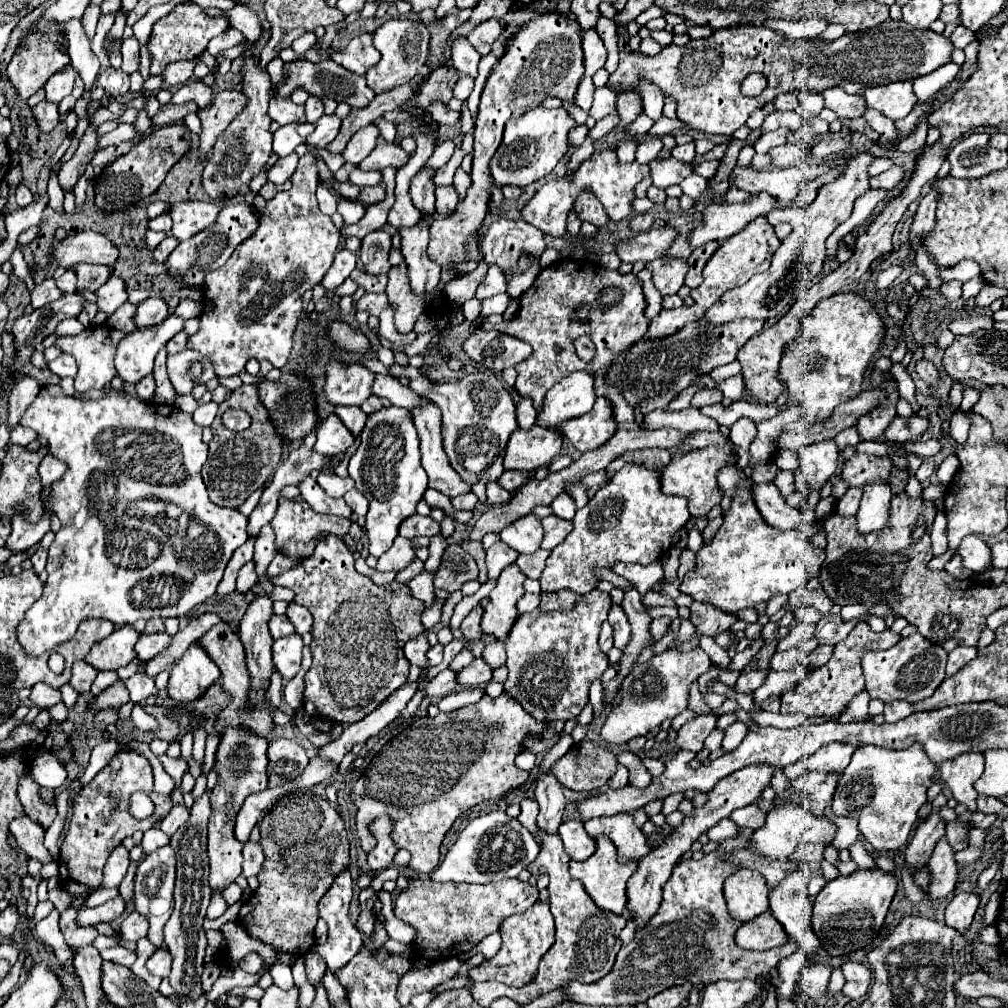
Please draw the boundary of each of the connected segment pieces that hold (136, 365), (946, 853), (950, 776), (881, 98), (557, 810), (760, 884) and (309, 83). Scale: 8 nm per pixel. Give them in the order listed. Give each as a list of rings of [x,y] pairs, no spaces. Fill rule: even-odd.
[[[170,315],[160,325],[134,329],[124,335],[116,351],[118,375],[128,383],[138,383],[144,375],[152,373],[154,357],[168,343],[168,339],[174,337],[174,333],[182,331],[182,327],[184,321],[176,315]]]
[[[942,837],[936,843],[934,853],[926,867],[930,871],[930,885],[928,885],[930,899],[942,899],[950,891],[954,891],[956,881],[958,881],[958,867],[954,863],[954,851],[948,845],[946,837]]]
[[[964,753],[958,755],[958,759],[950,759],[940,763],[940,779],[948,785],[952,797],[966,805],[970,813],[976,813],[976,789],[974,781],[982,775],[984,771],[984,759],[982,753]]]
[[[898,81],[882,87],[870,87],[864,91],[864,99],[868,107],[880,111],[888,119],[904,119],[916,103],[912,81]]]
[[[546,771],[538,777],[536,785],[536,801],[540,805],[540,815],[538,815],[538,827],[546,829],[550,833],[556,833],[556,827],[562,823],[562,811],[568,803],[568,799],[584,799],[586,795],[576,793],[566,789],[554,775],[552,771]]]
[[[742,867],[724,882],[724,897],[734,919],[746,923],[768,909],[768,887],[764,875]]]
[[[296,59],[296,61],[284,63],[284,81],[274,87],[274,97],[286,99],[300,87],[306,89],[310,95],[328,97],[328,99],[334,99],[334,101],[344,101],[350,107],[366,107],[366,103],[370,103],[370,99],[374,99],[374,91],[366,85],[364,77],[354,75],[352,71],[346,71],[342,65],[338,65],[334,61],[312,63],[312,61],[306,61],[306,59]]]

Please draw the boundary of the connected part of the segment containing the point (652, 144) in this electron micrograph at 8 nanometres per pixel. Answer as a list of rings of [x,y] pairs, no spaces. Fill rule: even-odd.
[[[656,137],[654,139],[646,139],[646,141],[640,141],[638,151],[636,151],[636,161],[638,163],[650,163],[660,153],[660,149],[662,149],[662,141],[656,139]]]

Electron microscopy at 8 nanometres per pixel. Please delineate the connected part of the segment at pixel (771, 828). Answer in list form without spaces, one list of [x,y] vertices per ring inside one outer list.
[[[786,803],[782,809],[770,811],[766,817],[764,827],[756,829],[750,839],[750,853],[766,857],[766,859],[780,859],[786,861],[794,853],[794,849],[800,843],[830,843],[834,839],[836,825],[830,821],[820,821],[804,807],[798,807],[794,803]]]

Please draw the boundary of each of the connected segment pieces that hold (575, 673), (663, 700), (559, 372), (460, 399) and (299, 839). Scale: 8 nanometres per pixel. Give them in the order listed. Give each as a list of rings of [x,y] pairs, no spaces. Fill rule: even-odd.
[[[590,591],[586,593],[586,599],[574,607],[574,611],[564,611],[558,615],[542,615],[540,609],[534,609],[528,615],[520,615],[510,629],[506,637],[506,667],[508,667],[508,679],[504,683],[504,689],[508,695],[512,695],[536,721],[552,723],[552,721],[568,721],[576,719],[580,711],[588,705],[588,689],[590,685],[610,667],[608,655],[600,651],[598,647],[598,635],[604,619],[608,617],[610,609],[610,595],[604,591]]]
[[[700,647],[692,651],[666,649],[654,655],[642,665],[634,665],[632,673],[622,681],[622,701],[614,707],[602,727],[602,737],[606,743],[626,743],[632,737],[646,735],[650,729],[660,727],[664,719],[674,719],[684,709],[688,709],[690,687],[698,681],[702,673],[712,667],[712,659]]]
[[[560,259],[560,261],[552,263],[550,267],[546,267],[534,281],[534,287],[530,287],[530,291],[526,291],[522,295],[520,309],[512,321],[504,321],[499,324],[487,322],[481,328],[506,333],[506,335],[518,337],[518,339],[526,341],[528,345],[532,345],[532,355],[516,365],[518,381],[514,385],[514,389],[522,397],[530,395],[534,408],[538,412],[542,409],[546,393],[562,377],[566,377],[574,371],[590,371],[594,375],[594,379],[596,379],[596,375],[602,377],[602,371],[606,371],[606,363],[610,363],[610,359],[614,359],[614,355],[618,355],[618,351],[624,351],[626,347],[630,347],[630,343],[642,339],[648,331],[648,321],[644,319],[644,307],[646,307],[646,303],[644,303],[644,295],[642,295],[642,281],[634,273],[622,275],[618,271],[608,271],[588,259]],[[584,307],[590,307],[590,309],[588,309],[586,319],[580,321],[578,311],[582,311]],[[580,335],[590,335],[594,339],[596,355],[590,363],[584,363],[576,357],[572,343]]]
[[[392,365],[390,367],[392,377],[408,377],[410,387],[422,395],[432,399],[440,409],[442,409],[442,419],[444,419],[444,427],[442,427],[442,435],[444,435],[444,449],[448,453],[450,465],[458,471],[458,475],[466,481],[466,483],[476,483],[478,479],[482,481],[496,481],[498,475],[504,471],[502,467],[502,455],[508,443],[508,437],[518,429],[518,419],[516,419],[516,401],[512,399],[510,391],[504,387],[504,383],[492,375],[492,373],[484,373],[484,371],[472,371],[466,373],[462,379],[454,381],[454,383],[432,383],[428,379],[424,379],[416,367],[400,367],[400,365]],[[482,439],[496,439],[500,441],[500,451],[494,459],[492,465],[488,465],[486,475],[484,473],[470,473],[464,469],[462,461],[468,455],[476,455],[476,443]]]
[[[292,793],[282,797],[260,823],[260,845],[266,855],[258,873],[260,887],[242,905],[238,923],[254,939],[292,955],[308,953],[314,945],[318,901],[328,891],[334,875],[350,863],[346,827],[338,811],[318,795]]]

